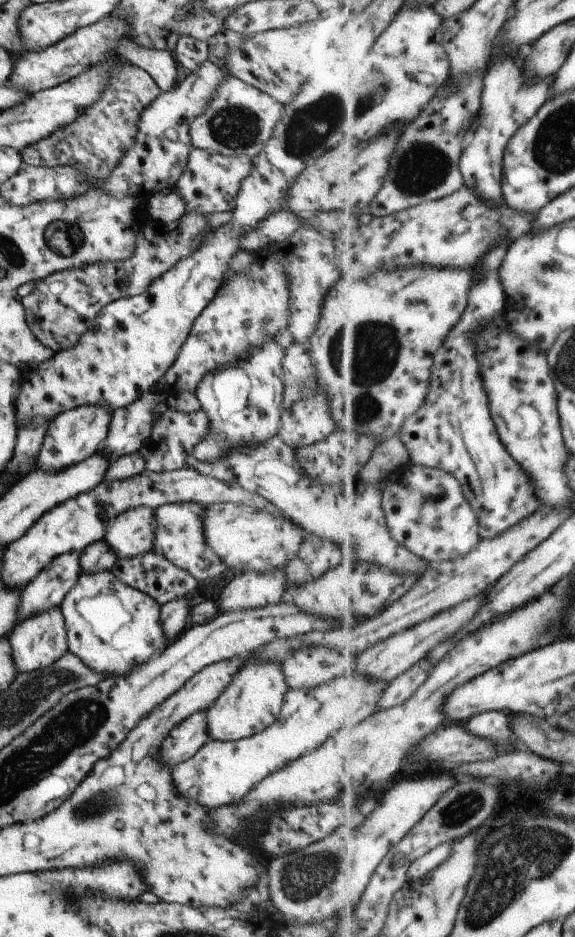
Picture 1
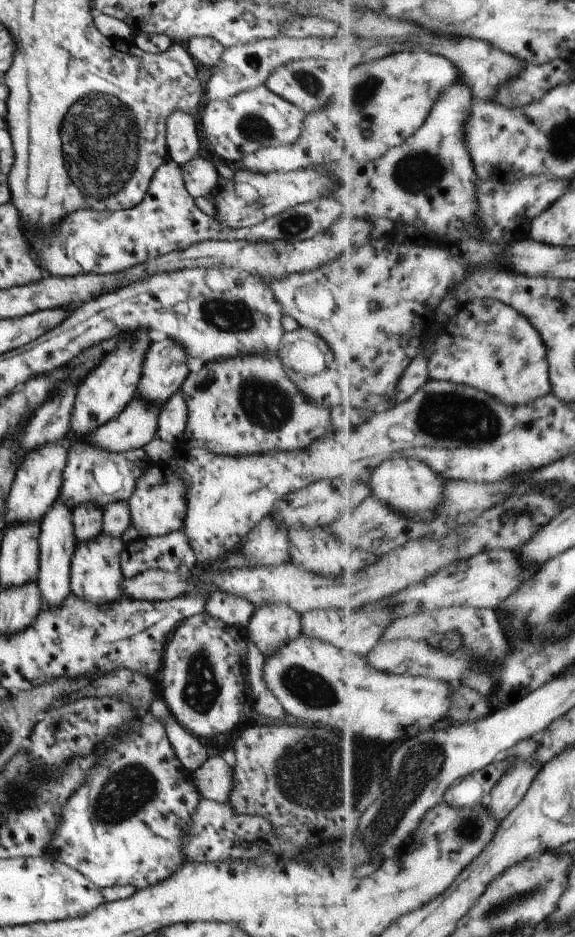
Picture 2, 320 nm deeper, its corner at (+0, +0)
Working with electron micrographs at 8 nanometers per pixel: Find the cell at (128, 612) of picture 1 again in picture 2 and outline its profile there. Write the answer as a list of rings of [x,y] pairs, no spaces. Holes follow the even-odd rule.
[[[99,534],[95,540],[76,544],[75,552],[69,564],[69,587],[70,593],[93,606],[105,606],[115,600],[123,598],[121,592],[121,575],[119,564],[119,552],[124,548],[122,541],[117,538],[107,538],[107,534]]]

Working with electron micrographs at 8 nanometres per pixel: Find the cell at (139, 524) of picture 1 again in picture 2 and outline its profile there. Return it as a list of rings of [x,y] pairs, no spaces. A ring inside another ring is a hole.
[[[162,463],[158,466],[146,468],[139,476],[131,497],[127,502],[130,525],[135,528],[139,539],[157,538],[169,532],[181,529],[183,516],[185,516],[185,486],[179,476],[173,471],[161,470]]]

